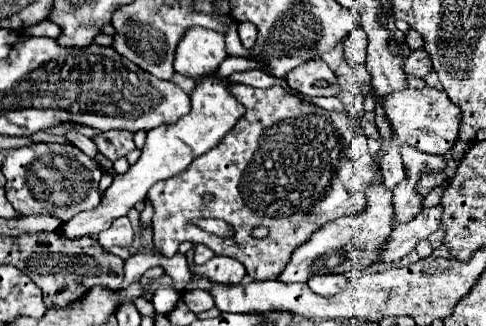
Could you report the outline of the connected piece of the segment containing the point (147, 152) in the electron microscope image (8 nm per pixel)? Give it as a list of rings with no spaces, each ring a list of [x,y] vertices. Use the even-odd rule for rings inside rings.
[[[226,78],[200,79],[192,91],[190,114],[182,116],[174,124],[160,124],[158,128],[152,128],[146,136],[142,156],[138,158],[136,164],[130,166],[130,170],[126,174],[114,176],[114,182],[104,192],[100,206],[94,210],[76,214],[70,222],[66,222],[58,228],[58,234],[66,236],[66,238],[80,238],[80,236],[96,238],[102,230],[108,230],[116,218],[126,216],[134,208],[136,202],[144,200],[150,186],[184,172],[192,160],[196,160],[198,156],[202,156],[208,150],[212,150],[214,146],[218,146],[220,140],[232,130],[232,126],[238,122],[238,118],[242,118],[244,112],[246,112],[244,106],[236,98],[232,98],[232,94],[228,92]]]

